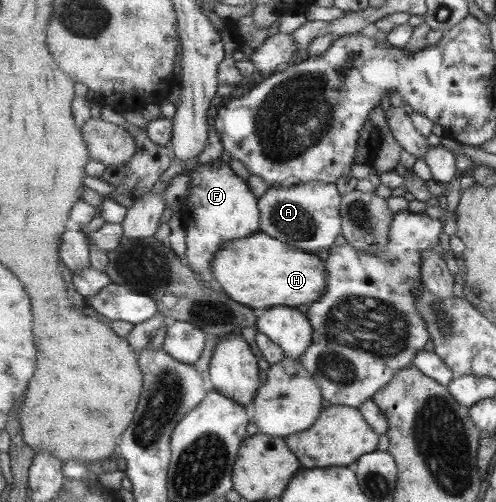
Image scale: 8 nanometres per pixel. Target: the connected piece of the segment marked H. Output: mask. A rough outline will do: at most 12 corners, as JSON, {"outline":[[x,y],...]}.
{"outline":[[264,232],[214,257],[225,293],[251,309],[328,292],[326,261]]}

